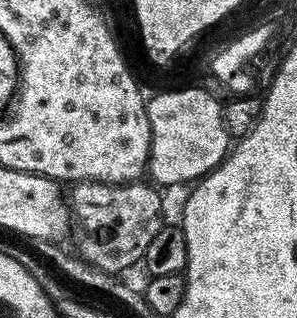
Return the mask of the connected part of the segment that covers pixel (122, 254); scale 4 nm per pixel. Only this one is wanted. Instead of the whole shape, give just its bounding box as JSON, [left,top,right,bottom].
[69,181,164,275]

